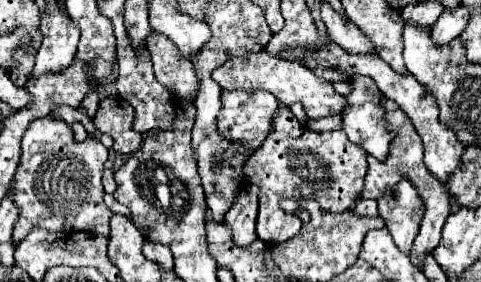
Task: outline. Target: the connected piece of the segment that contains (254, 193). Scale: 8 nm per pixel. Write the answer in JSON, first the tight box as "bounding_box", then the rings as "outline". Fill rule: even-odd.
{"bounding_box":[225,185,259,247],"outline":[[[257,185],[245,187],[245,191],[239,193],[233,209],[225,217],[225,223],[231,229],[233,243],[239,245],[239,247],[247,247],[253,241],[257,241],[257,233],[255,233],[257,197],[259,197],[259,187]]]}

